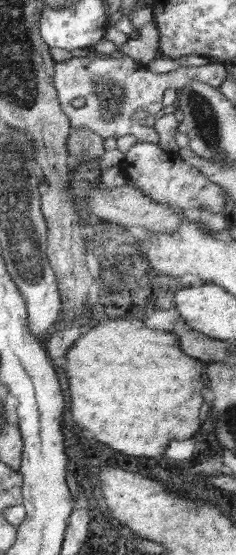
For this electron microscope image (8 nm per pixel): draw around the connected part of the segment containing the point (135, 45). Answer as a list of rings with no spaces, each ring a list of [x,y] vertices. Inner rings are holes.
[[[156,22],[148,23],[141,28],[136,39],[129,39],[117,47],[122,54],[135,58],[144,64],[163,56],[160,50],[160,29]]]

